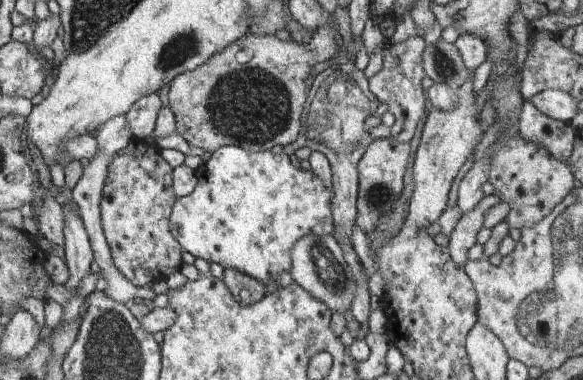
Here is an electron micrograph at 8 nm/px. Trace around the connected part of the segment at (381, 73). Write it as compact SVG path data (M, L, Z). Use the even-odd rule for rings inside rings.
M417 35L407 37L403 41L385 41L381 69L372 77L368 78L368 90L375 98L375 104L383 102L387 111L394 116L394 123L390 127L390 138L400 143L409 142L415 134L415 128L419 120L423 118L425 110L425 98L421 80L425 73L421 68L423 39Z

